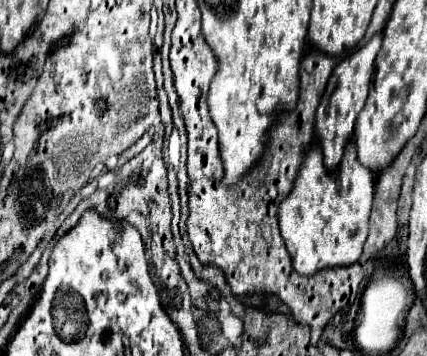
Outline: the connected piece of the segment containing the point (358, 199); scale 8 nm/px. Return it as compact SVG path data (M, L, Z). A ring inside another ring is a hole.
M353 140L347 142L343 162L333 172L325 168L319 144L307 148L295 186L279 206L281 236L293 258L293 268L299 274L313 276L323 268L353 264L361 258L367 238L373 190L375 174L357 162L357 148Z

